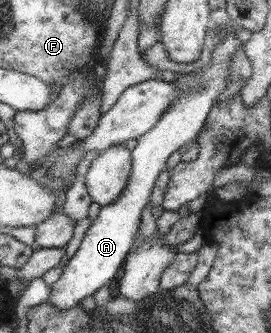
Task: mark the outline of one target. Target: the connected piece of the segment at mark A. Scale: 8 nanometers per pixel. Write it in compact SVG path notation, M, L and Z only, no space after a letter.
M233 22L215 26L215 29L220 30L224 38L222 43L216 45L212 53L212 65L207 69L197 67L186 74L176 73L177 79L173 80L173 83L179 86L179 98L172 106L169 106L162 118L153 125L152 130L137 139L138 144L131 150L132 170L124 193L120 195L116 203L102 207L98 218L86 232L78 252L64 266L59 279L50 286L51 291L47 303L56 306L58 310L64 312L64 310L76 308L76 305L80 306L81 300L86 296L110 284L134 246L134 239L142 218L141 213L150 202L152 187L167 167L166 160L180 146L195 140L199 132L203 130L217 96L228 86L227 76L231 69L229 68L231 54L242 49L244 44L234 37L234 31L238 27Z

